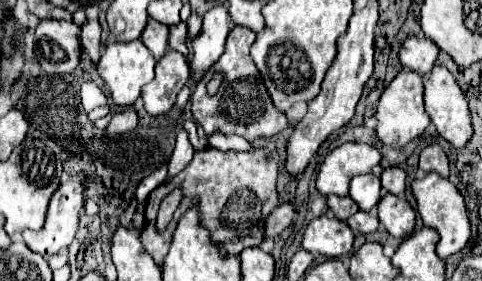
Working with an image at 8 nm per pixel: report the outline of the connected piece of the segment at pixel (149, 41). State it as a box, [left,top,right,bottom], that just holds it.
[141,19,169,59]

